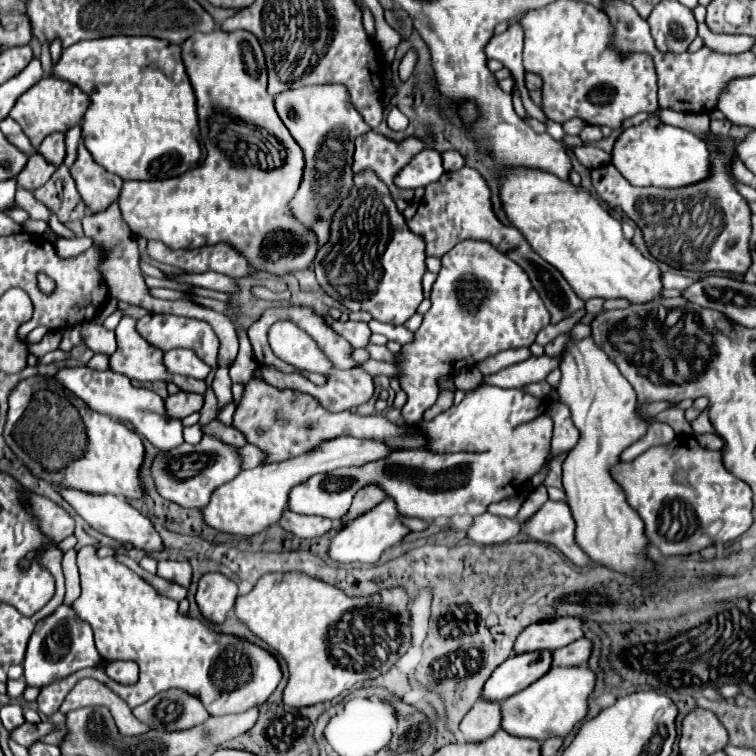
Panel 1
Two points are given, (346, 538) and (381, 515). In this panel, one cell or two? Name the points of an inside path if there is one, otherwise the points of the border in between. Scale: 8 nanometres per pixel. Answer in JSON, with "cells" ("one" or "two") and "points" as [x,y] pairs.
{"cells":"one","points":[[366,520]]}

